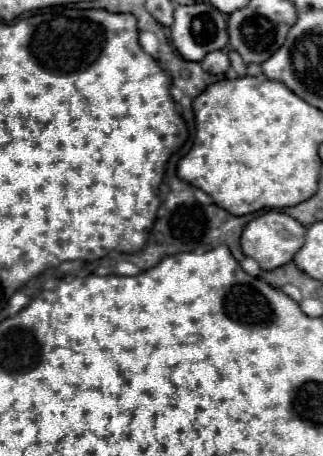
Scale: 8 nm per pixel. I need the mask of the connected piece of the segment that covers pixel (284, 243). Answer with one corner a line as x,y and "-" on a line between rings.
277,210
263,212
255,220
251,220
241,234
243,254
255,258
263,270
275,270
279,266
289,264
297,254
297,250
303,246
303,242
305,242
305,226
295,218
291,218
289,214

